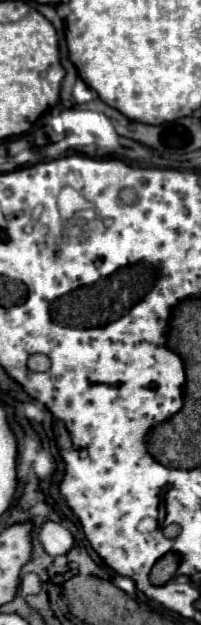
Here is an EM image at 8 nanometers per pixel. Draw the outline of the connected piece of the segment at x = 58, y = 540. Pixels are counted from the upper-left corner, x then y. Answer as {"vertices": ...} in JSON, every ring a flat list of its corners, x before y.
{"vertices":[[47,521,41,527,39,539,43,543,43,549,53,557,67,555,73,549,73,533,67,527,53,521]]}

